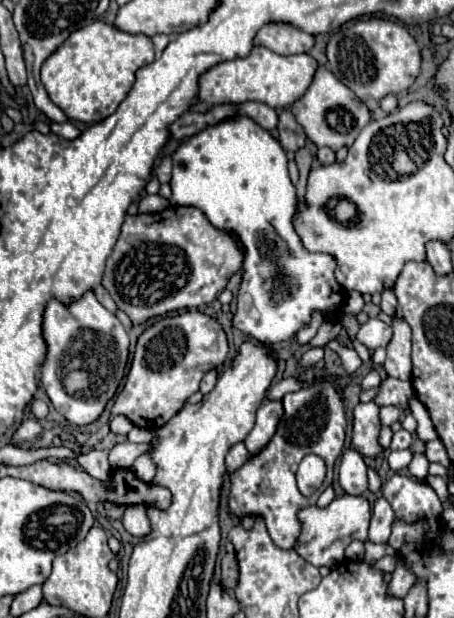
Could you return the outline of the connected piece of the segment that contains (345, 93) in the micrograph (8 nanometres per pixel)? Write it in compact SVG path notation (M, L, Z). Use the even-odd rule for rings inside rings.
M320 67L314 75L314 81L312 85L308 87L308 91L304 93L302 99L298 99L294 105L292 105L292 115L296 117L296 121L304 127L304 133L306 133L306 139L312 141L316 147L330 147L332 151L338 151L342 147L350 147L354 143L354 139L358 137L358 133L368 125L370 121L370 111L366 107L366 103L362 99L358 99L342 81L338 81L328 69ZM344 111L350 111L352 117L354 117L354 127L346 133L340 133L338 129L334 129L330 123L328 123L328 113L344 113Z

